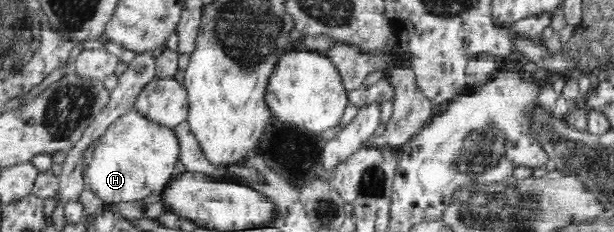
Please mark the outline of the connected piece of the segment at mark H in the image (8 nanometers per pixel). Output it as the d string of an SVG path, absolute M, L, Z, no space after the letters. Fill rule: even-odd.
M137 107L117 118L107 131L87 150L83 160L85 186L103 203L137 202L165 192L178 177L180 140L174 129L144 116Z

